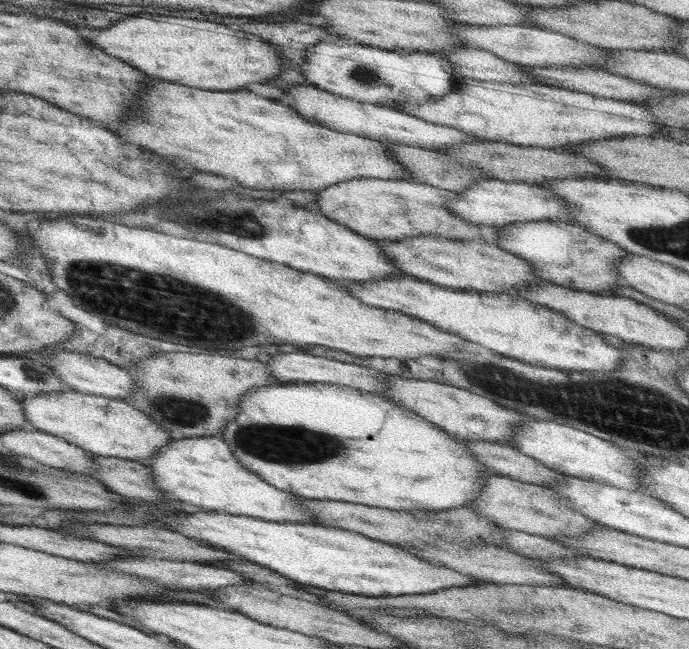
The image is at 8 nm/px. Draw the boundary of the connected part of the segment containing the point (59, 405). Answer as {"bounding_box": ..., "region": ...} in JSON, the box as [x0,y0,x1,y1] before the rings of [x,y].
{"bounding_box":[18,390,173,462],"region":[[[74,390],[36,396],[18,395],[24,407],[24,415],[36,431],[58,436],[95,455],[143,462],[154,458],[160,448],[173,440],[162,425],[158,425],[146,413],[132,407],[123,399]]]}

